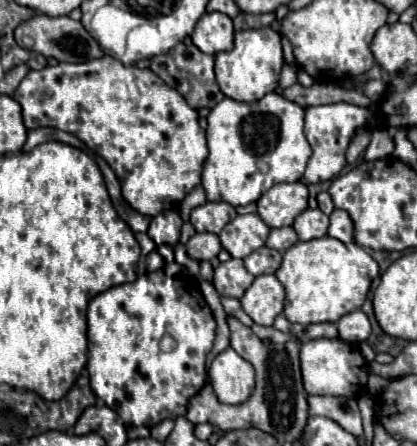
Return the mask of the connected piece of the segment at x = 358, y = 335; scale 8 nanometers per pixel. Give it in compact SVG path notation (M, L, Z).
M354 310L346 316L342 316L338 322L338 334L346 342L364 342L370 336L370 320L362 310Z

